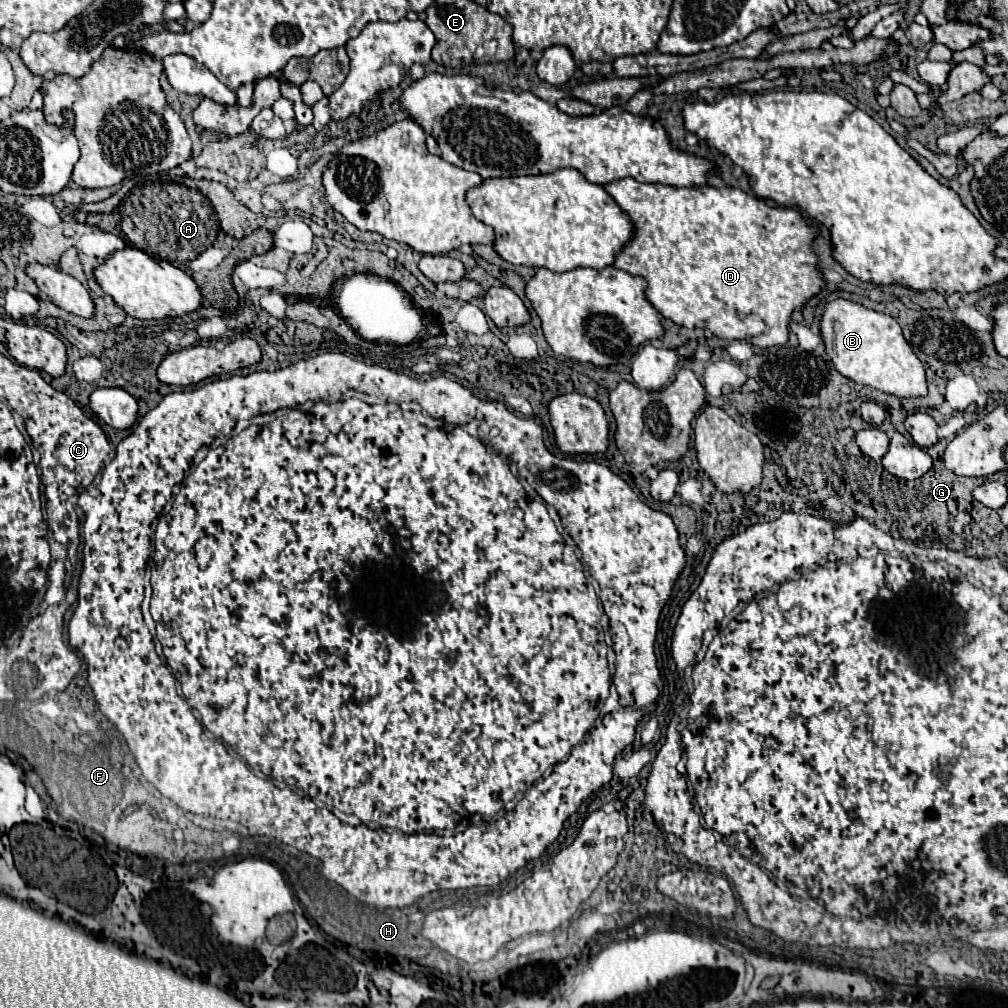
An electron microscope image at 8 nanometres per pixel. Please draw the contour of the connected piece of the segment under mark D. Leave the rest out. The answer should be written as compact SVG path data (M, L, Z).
M621 178L603 188L633 224L633 234L617 254L613 266L643 276L647 280L645 298L659 314L679 326L707 328L717 338L747 340L759 348L785 344L791 312L801 308L823 286L817 256L811 252L815 230L793 208L771 208L761 198L733 186L713 188L703 184L677 188Z

